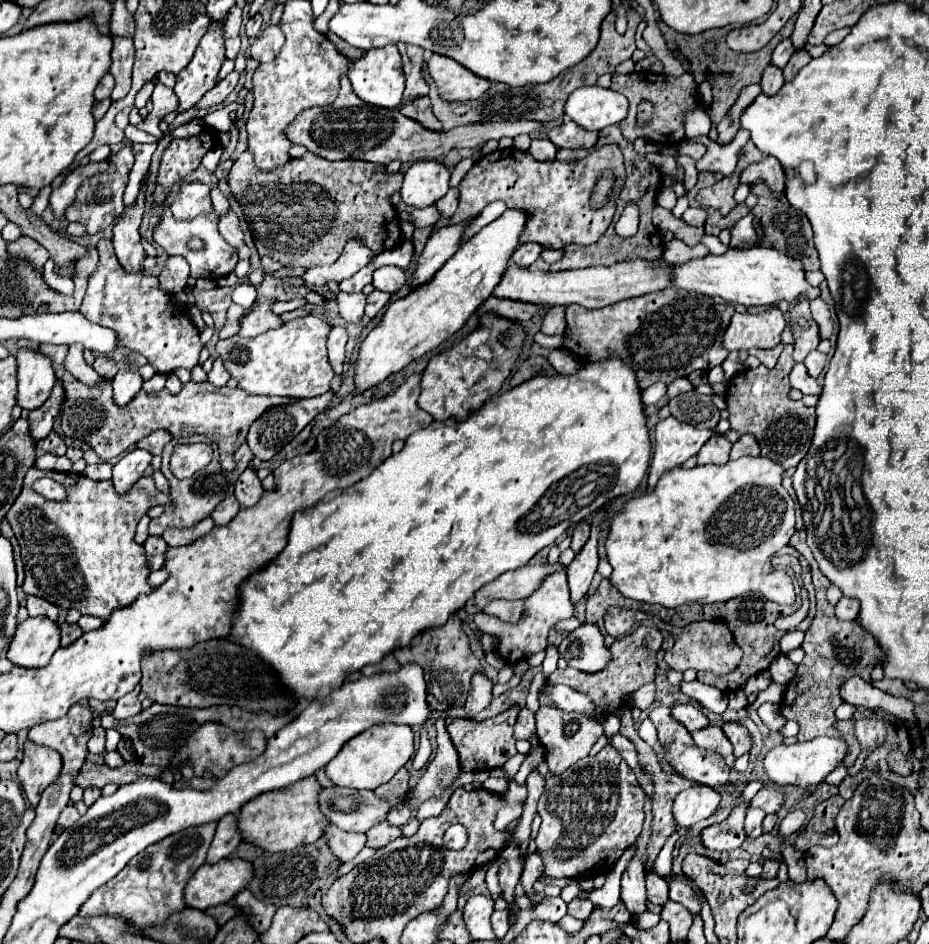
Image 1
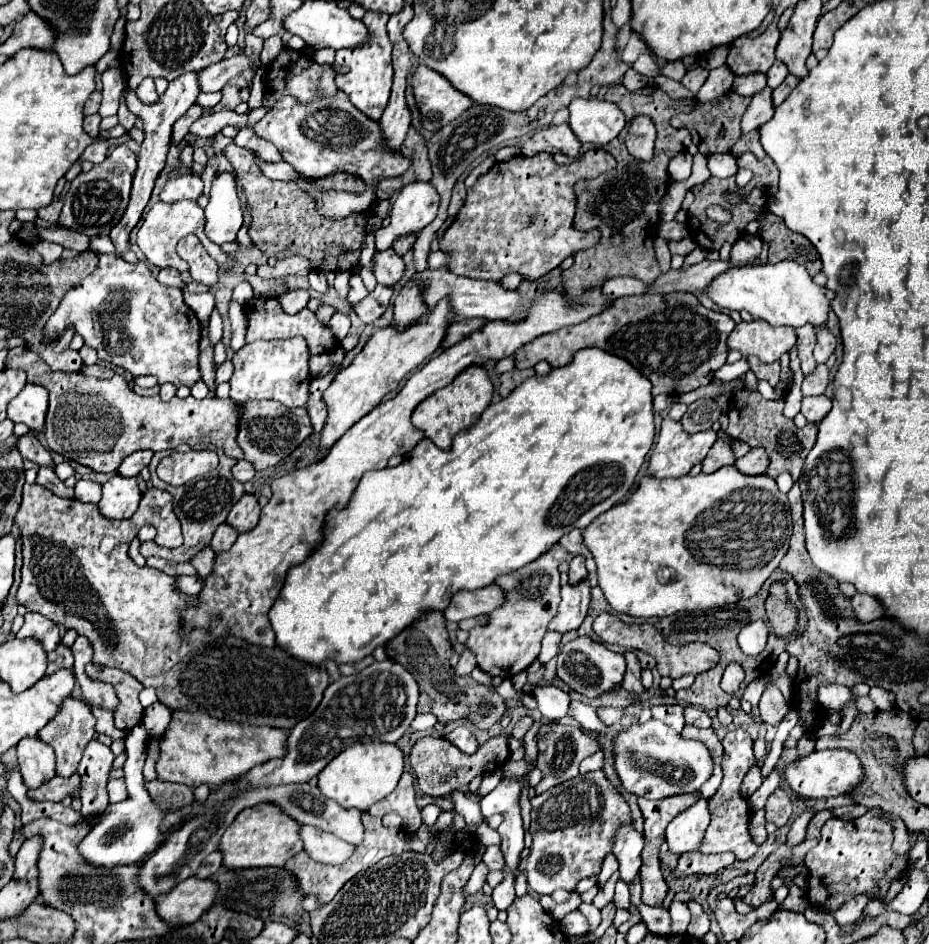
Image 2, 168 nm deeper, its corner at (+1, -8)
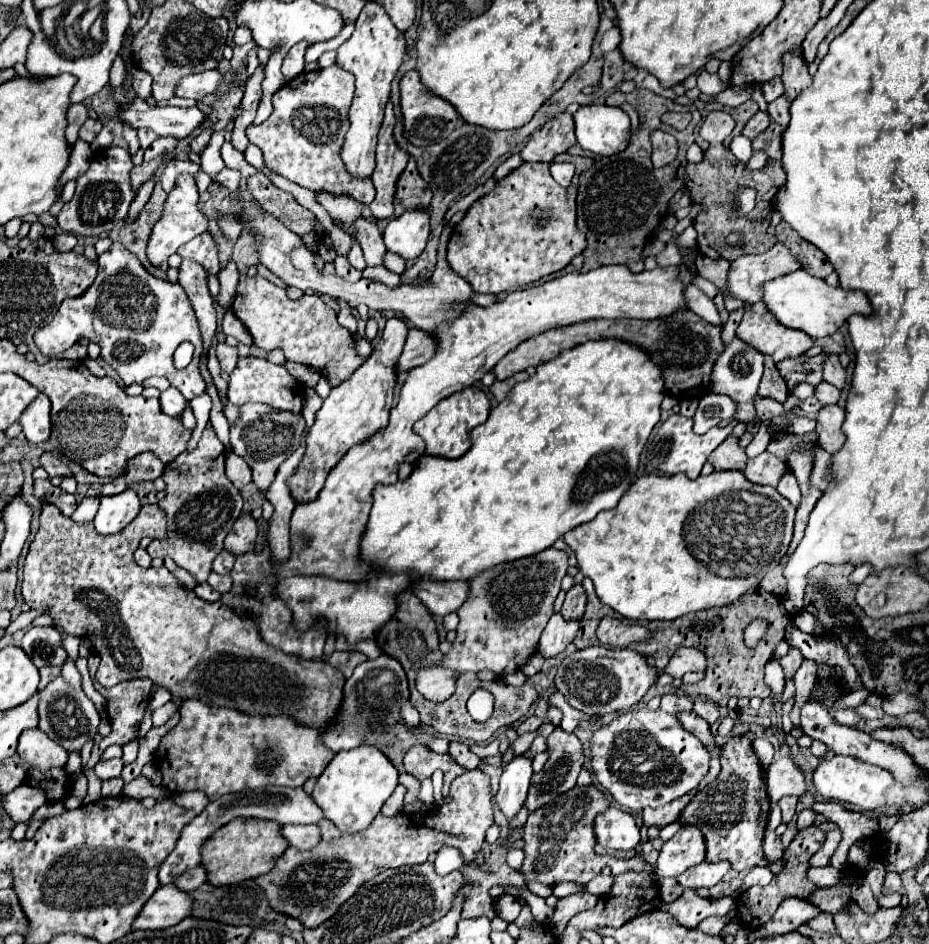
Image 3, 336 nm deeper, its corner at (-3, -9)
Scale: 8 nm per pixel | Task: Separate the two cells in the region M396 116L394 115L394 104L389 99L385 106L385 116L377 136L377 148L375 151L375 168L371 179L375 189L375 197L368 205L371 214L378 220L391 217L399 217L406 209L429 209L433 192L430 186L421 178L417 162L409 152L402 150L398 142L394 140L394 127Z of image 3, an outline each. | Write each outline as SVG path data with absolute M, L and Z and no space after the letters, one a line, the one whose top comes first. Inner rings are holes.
M389 99L385 106L383 122L378 131L375 168L371 175L375 197L372 199L370 205L368 205L371 214L378 220L393 217L395 186L398 177L403 173L410 159L409 152L402 150L398 146L398 142L394 140L395 124L394 104Z
M410 157L395 186L393 217L399 217L406 209L429 209L432 197L432 189L421 178L414 157Z

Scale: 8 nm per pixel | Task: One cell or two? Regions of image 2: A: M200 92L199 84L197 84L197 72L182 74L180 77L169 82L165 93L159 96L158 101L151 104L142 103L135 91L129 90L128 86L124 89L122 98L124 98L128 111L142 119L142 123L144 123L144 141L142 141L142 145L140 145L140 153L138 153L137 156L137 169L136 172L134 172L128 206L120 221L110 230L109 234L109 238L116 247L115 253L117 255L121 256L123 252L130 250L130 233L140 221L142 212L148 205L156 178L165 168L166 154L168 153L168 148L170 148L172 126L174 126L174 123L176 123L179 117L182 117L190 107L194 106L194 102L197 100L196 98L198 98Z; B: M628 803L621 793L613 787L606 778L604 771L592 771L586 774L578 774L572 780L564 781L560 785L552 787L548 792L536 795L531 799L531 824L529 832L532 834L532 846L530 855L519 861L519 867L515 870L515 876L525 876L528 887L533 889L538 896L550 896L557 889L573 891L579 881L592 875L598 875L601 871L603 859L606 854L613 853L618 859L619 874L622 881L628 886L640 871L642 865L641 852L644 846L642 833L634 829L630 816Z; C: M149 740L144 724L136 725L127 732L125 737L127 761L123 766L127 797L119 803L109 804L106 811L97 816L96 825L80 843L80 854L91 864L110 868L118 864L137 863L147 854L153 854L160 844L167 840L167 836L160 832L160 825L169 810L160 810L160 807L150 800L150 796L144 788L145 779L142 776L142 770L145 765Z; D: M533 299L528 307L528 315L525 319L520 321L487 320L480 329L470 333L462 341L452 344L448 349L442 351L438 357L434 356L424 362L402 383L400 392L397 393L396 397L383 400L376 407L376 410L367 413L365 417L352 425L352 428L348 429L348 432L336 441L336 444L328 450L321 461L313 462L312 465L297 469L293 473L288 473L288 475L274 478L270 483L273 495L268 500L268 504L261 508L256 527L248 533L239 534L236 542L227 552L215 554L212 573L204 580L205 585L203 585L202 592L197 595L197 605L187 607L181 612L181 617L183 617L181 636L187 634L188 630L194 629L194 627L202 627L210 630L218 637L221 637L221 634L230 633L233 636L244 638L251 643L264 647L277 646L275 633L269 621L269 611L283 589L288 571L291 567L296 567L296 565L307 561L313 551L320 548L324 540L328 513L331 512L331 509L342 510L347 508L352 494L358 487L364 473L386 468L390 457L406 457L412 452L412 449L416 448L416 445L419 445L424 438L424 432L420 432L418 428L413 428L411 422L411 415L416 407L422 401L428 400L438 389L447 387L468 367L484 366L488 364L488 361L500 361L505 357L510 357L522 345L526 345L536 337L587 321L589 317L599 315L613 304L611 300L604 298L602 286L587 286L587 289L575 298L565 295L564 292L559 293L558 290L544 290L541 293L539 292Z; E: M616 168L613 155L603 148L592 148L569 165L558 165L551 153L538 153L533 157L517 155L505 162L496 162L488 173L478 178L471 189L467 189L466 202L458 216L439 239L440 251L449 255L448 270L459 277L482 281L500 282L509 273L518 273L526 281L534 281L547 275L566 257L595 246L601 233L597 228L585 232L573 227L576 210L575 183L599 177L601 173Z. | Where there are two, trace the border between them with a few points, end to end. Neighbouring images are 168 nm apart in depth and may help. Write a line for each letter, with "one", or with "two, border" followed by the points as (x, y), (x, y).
A: one
B: two, border (630, 824), (624, 821), (615, 829), (611, 852)
C: one
D: one
E: one

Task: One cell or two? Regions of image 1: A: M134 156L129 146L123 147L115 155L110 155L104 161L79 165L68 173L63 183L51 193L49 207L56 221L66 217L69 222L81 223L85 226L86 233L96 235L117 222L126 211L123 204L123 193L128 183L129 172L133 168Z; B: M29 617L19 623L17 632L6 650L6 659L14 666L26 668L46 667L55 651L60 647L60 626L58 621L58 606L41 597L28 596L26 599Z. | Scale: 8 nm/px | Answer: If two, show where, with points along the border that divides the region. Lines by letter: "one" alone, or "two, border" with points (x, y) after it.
A: two, border (108, 157), (110, 165), (107, 170), (89, 177), (78, 188), (66, 216)
B: two, border (29, 617), (43, 614), (56, 621)

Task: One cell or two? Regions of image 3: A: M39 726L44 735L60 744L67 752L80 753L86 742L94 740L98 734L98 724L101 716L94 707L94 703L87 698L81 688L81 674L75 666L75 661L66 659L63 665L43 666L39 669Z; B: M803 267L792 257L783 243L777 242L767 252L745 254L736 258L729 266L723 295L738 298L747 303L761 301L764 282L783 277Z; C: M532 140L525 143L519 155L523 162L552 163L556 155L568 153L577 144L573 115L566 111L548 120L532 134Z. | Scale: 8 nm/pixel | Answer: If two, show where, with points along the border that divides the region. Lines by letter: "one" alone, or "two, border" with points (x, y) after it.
A: two, border (61, 665), (60, 673), (42, 689), (38, 690)
B: one
C: one

